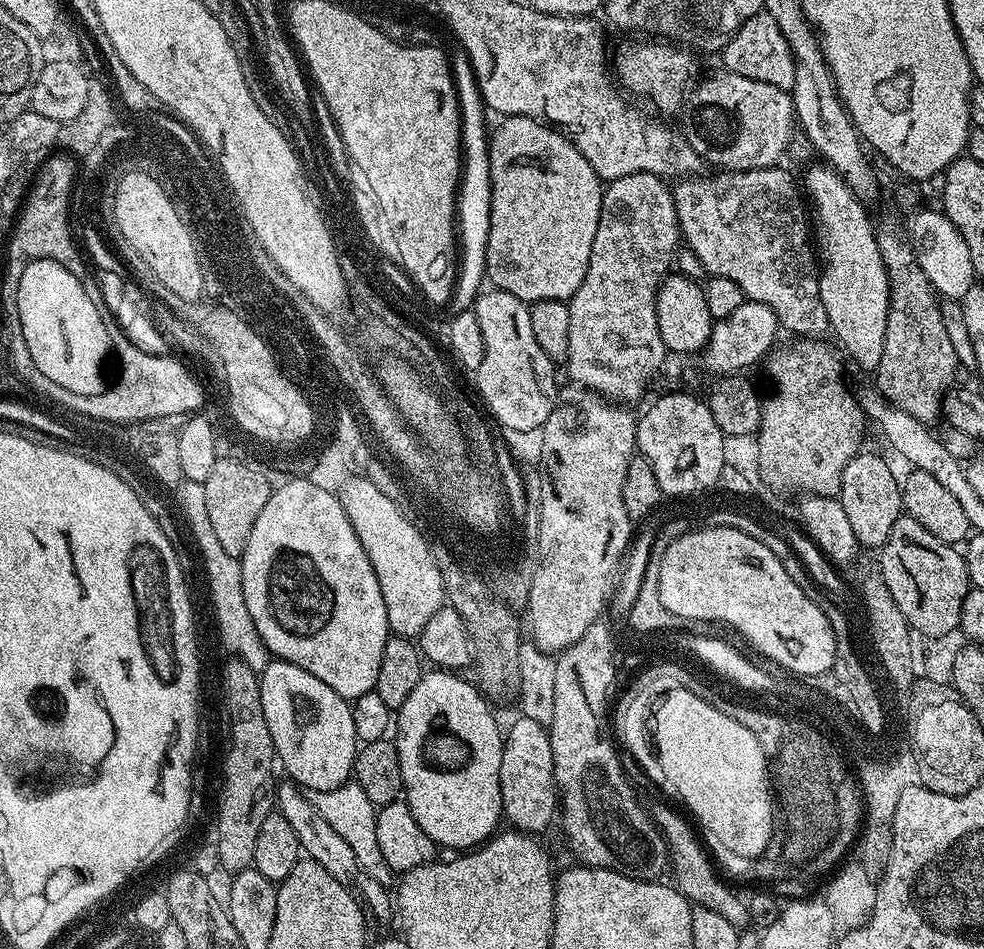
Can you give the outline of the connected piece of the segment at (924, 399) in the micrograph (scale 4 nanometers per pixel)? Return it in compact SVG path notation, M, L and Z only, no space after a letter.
M893 211L878 220L876 228L882 266L888 271L890 310L886 318L886 342L882 342L882 362L876 367L874 384L894 406L932 426L936 419L941 419L945 394L957 383L958 363L942 322L941 301L919 265L905 225L900 225L901 213Z

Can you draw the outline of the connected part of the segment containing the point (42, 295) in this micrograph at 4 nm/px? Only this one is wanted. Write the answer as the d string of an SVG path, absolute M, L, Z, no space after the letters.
M29 260L18 287L17 308L22 337L35 365L46 374L46 378L76 394L98 395L105 391L104 363L107 362L108 356L110 360L112 352L110 328L105 324L98 306L94 306L86 295L81 277L70 274L65 266L56 261Z

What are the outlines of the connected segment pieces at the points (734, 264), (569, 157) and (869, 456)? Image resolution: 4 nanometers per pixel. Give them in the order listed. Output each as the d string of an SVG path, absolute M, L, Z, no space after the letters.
M784 166L745 172L720 170L715 174L680 178L672 188L686 248L688 244L708 276L730 278L748 300L770 306L777 321L796 332L792 334L823 337L829 327L826 306L822 306L820 297L818 256L810 239L810 216L804 213L805 201L797 181L792 181Z
M506 116L501 124L491 129L488 141L488 157L490 158L490 178L492 179L492 209L490 210L490 238L486 242L486 276L492 288L500 288L503 292L514 294L514 298L523 300L531 306L539 300L572 299L572 295L582 286L582 278L586 278L586 266L590 262L590 250L594 246L594 234L598 234L598 218L602 210L602 198L605 185L600 175L582 158L582 154L568 140L563 132L547 125L543 120L531 120L528 116Z
M861 450L856 457L846 466L842 474L840 491L838 493L840 504L846 510L846 519L854 529L854 538L857 545L873 550L883 548L884 543L890 538L890 530L894 530L894 522L904 512L904 494L901 481L896 480L892 468L880 456L872 452Z

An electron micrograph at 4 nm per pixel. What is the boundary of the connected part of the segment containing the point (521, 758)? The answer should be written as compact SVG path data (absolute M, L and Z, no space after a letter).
M521 715L503 733L504 749L502 750L502 816L509 820L511 827L518 832L540 834L540 831L558 812L558 793L554 778L554 758L550 750L548 729L543 724L532 721Z

